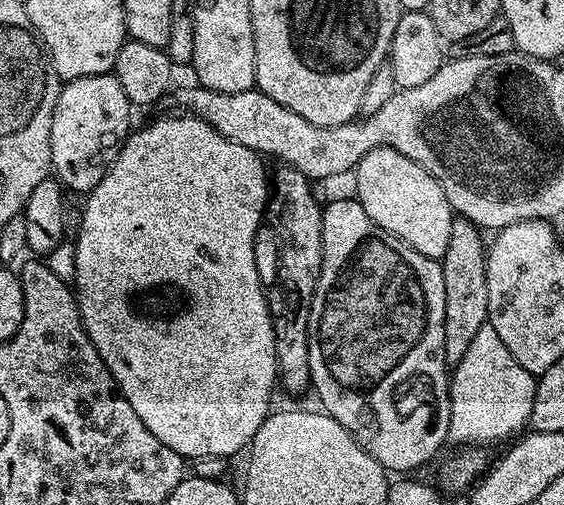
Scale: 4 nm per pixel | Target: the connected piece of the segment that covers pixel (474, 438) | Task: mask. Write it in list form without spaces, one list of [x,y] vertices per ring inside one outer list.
[[[484,323],[474,341],[470,341],[466,357],[454,365],[450,375],[449,440],[456,445],[489,445],[495,439],[523,432],[534,409],[536,380],[537,376],[510,357],[510,349],[502,345],[502,337],[498,337],[494,325]]]

